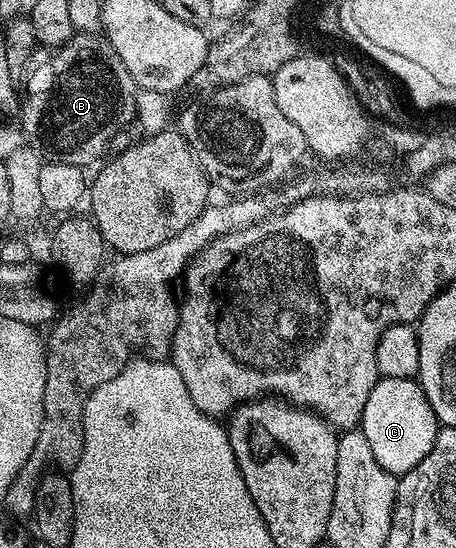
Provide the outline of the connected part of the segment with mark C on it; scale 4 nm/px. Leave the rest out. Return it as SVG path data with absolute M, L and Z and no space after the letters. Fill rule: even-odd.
M378 378L375 389L371 389L371 397L367 397L367 405L363 405L363 417L359 430L371 444L371 453L375 453L375 461L387 469L394 477L400 477L427 453L431 453L431 445L435 445L435 437L439 430L437 414L431 409L427 397L423 393L417 379Z

